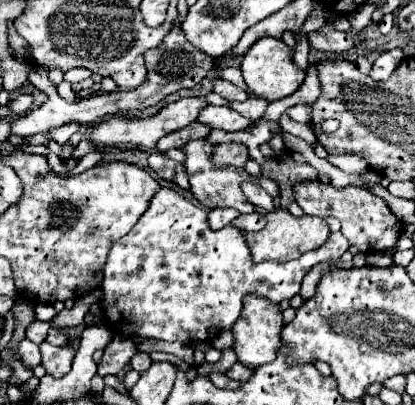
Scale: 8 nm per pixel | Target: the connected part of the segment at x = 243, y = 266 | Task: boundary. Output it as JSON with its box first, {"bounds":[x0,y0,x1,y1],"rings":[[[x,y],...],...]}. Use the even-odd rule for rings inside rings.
{"bounds":[102,188,350,342],"rings":[[[160,188],[152,198],[148,210],[142,214],[138,224],[122,236],[110,250],[102,280],[102,310],[106,328],[124,336],[152,336],[164,342],[210,342],[220,332],[230,330],[240,316],[242,300],[246,294],[256,294],[280,304],[282,300],[292,300],[300,292],[302,278],[306,272],[326,260],[336,260],[348,252],[350,244],[342,232],[332,232],[326,244],[302,254],[290,262],[260,262],[254,264],[250,248],[246,244],[244,232],[226,226],[224,230],[212,230],[206,222],[206,210],[194,206],[184,196],[172,188]]]}

